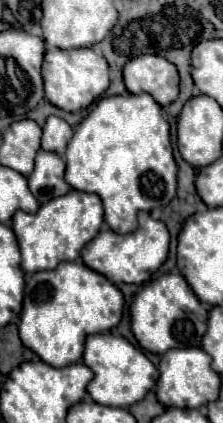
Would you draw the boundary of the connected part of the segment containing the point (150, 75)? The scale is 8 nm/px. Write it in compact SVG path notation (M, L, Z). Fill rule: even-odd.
M136 56L124 66L128 92L148 92L160 106L168 106L178 96L178 70L162 56Z

